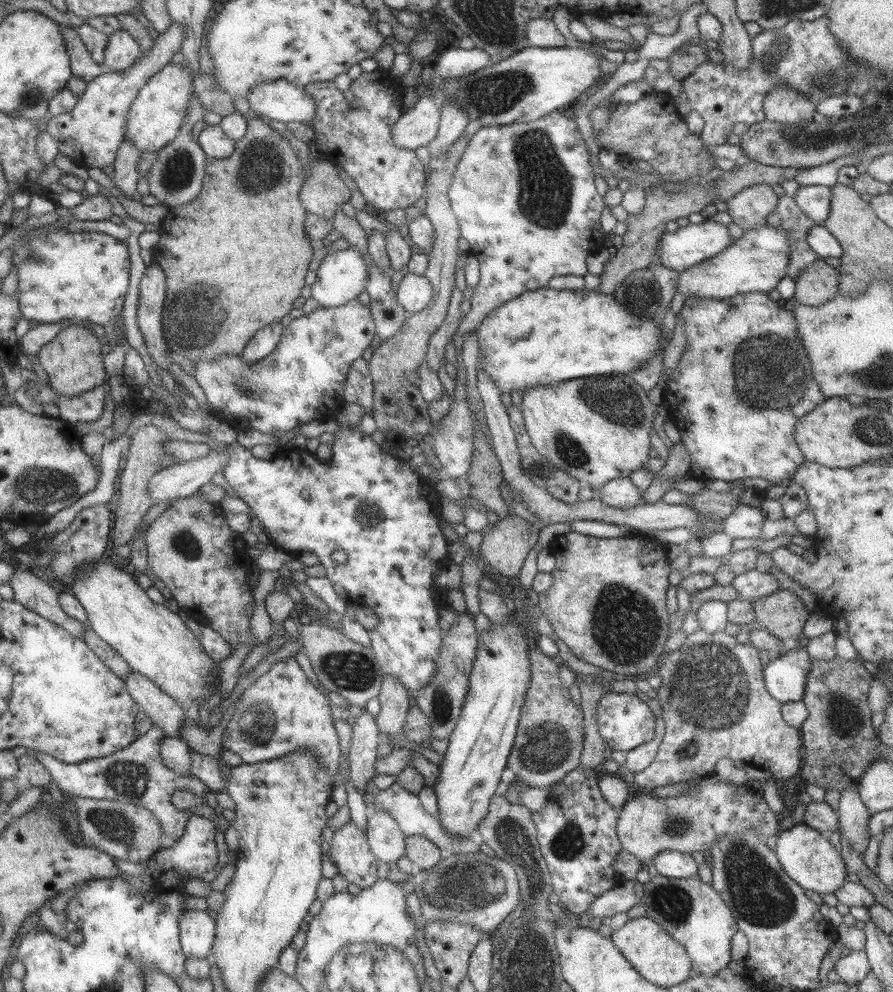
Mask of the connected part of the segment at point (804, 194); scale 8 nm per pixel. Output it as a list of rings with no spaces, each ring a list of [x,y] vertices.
[[[800,186],[793,195],[795,204],[803,214],[807,214],[815,225],[822,225],[827,218],[831,202],[831,187],[827,186]]]

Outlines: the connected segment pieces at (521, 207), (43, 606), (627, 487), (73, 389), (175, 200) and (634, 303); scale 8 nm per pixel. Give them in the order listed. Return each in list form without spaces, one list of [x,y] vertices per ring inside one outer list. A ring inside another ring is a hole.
[[[550,111],[545,116],[531,119],[529,122],[481,126],[474,134],[469,136],[461,158],[459,158],[458,164],[455,164],[455,172],[453,172],[453,178],[451,178],[451,184],[449,184],[447,192],[451,210],[458,222],[460,237],[465,238],[469,243],[469,254],[477,258],[479,267],[479,282],[473,288],[473,295],[470,299],[471,309],[459,319],[459,325],[456,329],[456,332],[461,334],[461,337],[467,332],[475,331],[483,318],[495,308],[504,304],[504,302],[516,298],[523,291],[547,287],[549,280],[553,276],[573,274],[573,276],[581,276],[588,279],[585,257],[587,254],[598,251],[605,246],[604,232],[601,230],[601,225],[599,225],[599,216],[601,216],[601,210],[603,210],[604,200],[595,191],[593,180],[596,174],[593,172],[591,164],[589,164],[589,155],[589,148],[583,142],[573,119],[563,116],[559,111]]]
[[[24,568],[14,570],[13,573],[13,577],[7,582],[13,592],[13,601],[60,626],[71,636],[81,639],[85,632],[85,625],[67,616],[59,607],[57,587],[46,584]]]
[[[629,477],[614,478],[599,487],[591,487],[593,498],[613,508],[627,510],[643,502],[643,492],[633,486]]]
[[[72,325],[63,328],[53,340],[41,346],[36,358],[43,371],[47,373],[50,388],[63,396],[77,396],[81,392],[103,385],[106,374],[101,362],[103,354],[99,350],[101,341],[84,325]]]
[[[193,92],[179,132],[169,144],[156,151],[157,157],[155,157],[155,162],[152,163],[147,176],[147,193],[155,196],[161,205],[165,205],[169,209],[175,204],[178,206],[191,202],[193,198],[197,198],[197,194],[201,190],[207,156],[203,153],[203,149],[199,147],[197,139],[191,137],[191,128],[193,128],[195,122],[202,120],[205,113],[205,108],[199,103]]]
[[[650,266],[629,272],[623,282],[619,282],[613,296],[618,304],[637,317],[653,319],[660,306],[660,286]]]

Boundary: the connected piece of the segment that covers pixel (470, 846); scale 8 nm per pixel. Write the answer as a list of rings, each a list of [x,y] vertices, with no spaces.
[[[393,781],[393,784],[385,790],[380,790],[379,794],[373,799],[373,808],[379,811],[384,811],[398,825],[401,835],[405,837],[420,835],[427,841],[430,841],[437,849],[445,849],[451,855],[471,855],[479,853],[480,850],[469,838],[460,838],[448,834],[439,823],[437,816],[428,814],[422,808],[420,800],[415,795],[399,786],[398,782]]]

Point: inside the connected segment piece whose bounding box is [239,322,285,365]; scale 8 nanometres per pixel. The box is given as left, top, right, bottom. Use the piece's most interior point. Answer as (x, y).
(264, 341)

